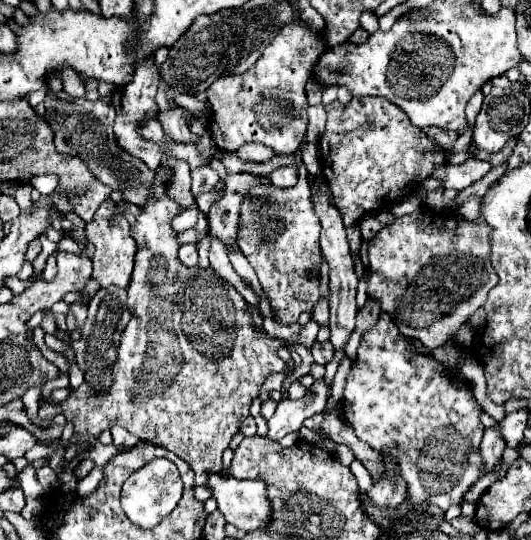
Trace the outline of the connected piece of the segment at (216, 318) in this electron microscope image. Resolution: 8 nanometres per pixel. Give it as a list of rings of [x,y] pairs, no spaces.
[[[156,174],[154,194],[148,198],[148,204],[142,206],[144,214],[136,218],[136,226],[132,226],[132,236],[138,244],[126,302],[132,320],[122,332],[118,356],[112,366],[110,388],[96,394],[94,388],[84,382],[80,388],[70,388],[68,398],[58,406],[44,400],[40,404],[40,416],[46,416],[46,408],[62,412],[66,420],[74,422],[76,434],[80,434],[80,442],[88,436],[98,436],[102,430],[118,424],[140,440],[164,446],[166,450],[186,460],[196,474],[196,486],[202,486],[204,478],[212,470],[222,472],[222,452],[228,448],[230,438],[238,432],[240,420],[250,414],[250,400],[260,394],[266,376],[284,370],[286,364],[276,356],[276,350],[284,344],[310,348],[316,341],[320,325],[309,321],[302,327],[296,340],[278,340],[266,336],[256,330],[252,322],[248,322],[248,314],[244,314],[246,302],[232,284],[224,282],[212,268],[186,268],[178,260],[180,244],[174,238],[176,232],[170,228],[170,220],[178,212],[176,206],[172,206],[172,200],[164,194],[166,180],[168,174]]]

